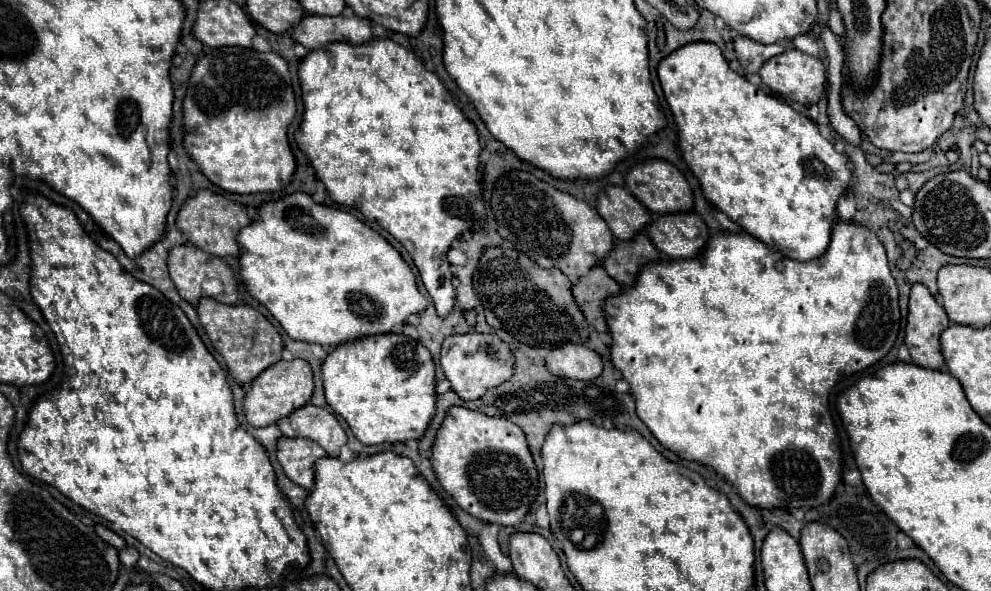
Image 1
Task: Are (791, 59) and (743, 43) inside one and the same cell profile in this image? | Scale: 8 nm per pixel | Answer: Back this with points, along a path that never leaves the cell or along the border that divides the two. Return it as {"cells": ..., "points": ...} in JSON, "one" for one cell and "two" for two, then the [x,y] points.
{"cells":"two","points":[[759,73],[760,68],[762,68],[762,66],[768,60],[770,60],[770,58],[778,56],[778,54],[785,52],[787,49],[795,49]]}

